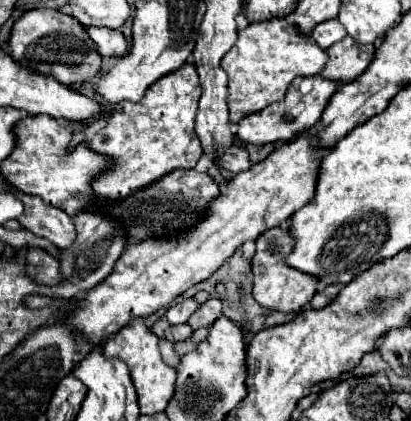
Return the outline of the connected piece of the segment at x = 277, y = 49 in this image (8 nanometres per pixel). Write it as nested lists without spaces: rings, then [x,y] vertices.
[[[282,17],[250,23],[238,31],[236,45],[222,57],[222,69],[228,75],[228,111],[230,121],[238,123],[254,111],[262,111],[274,101],[282,101],[288,85],[296,77],[318,75],[326,65],[328,55],[312,37],[302,37],[298,29]]]

